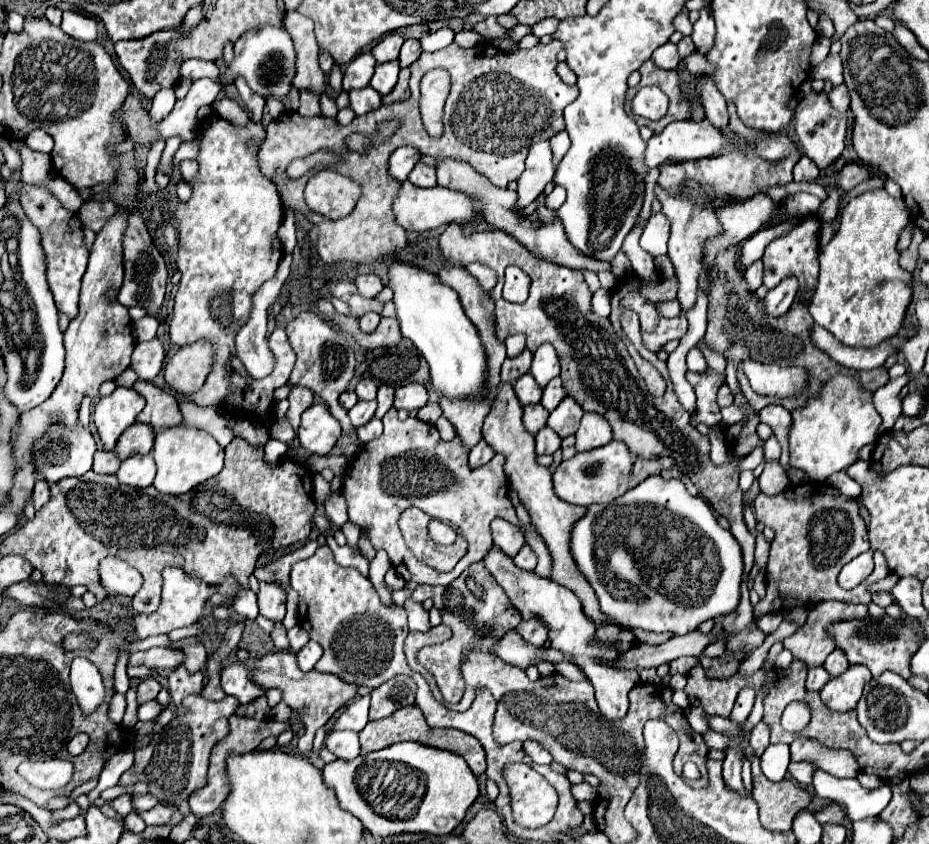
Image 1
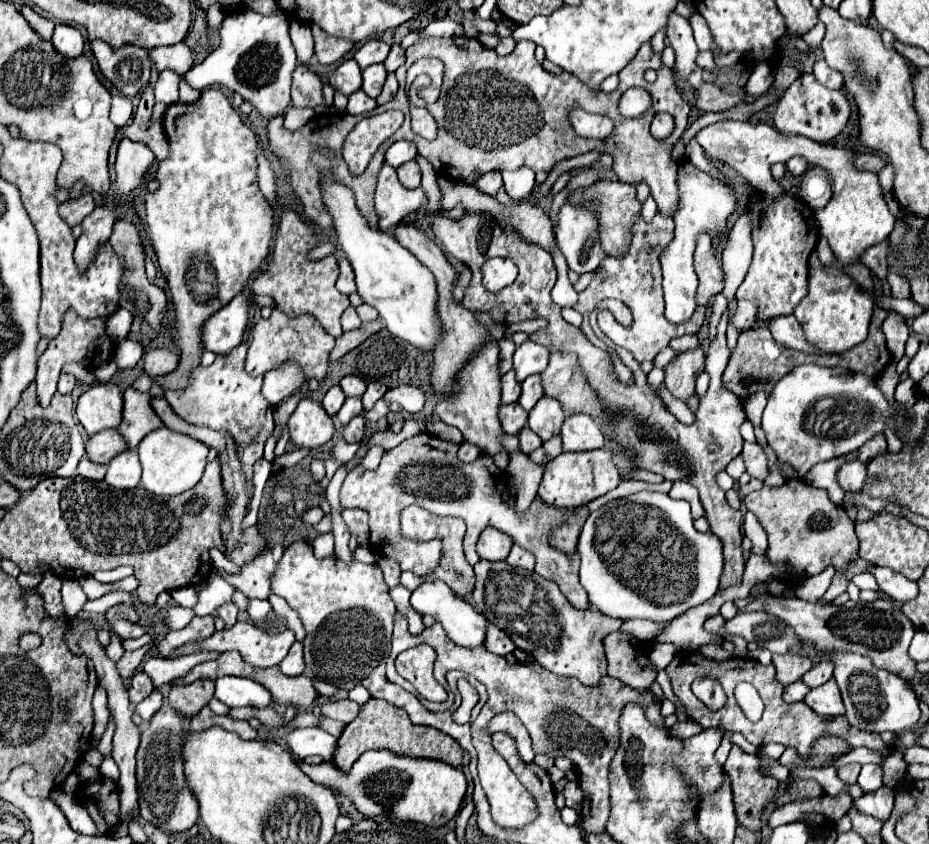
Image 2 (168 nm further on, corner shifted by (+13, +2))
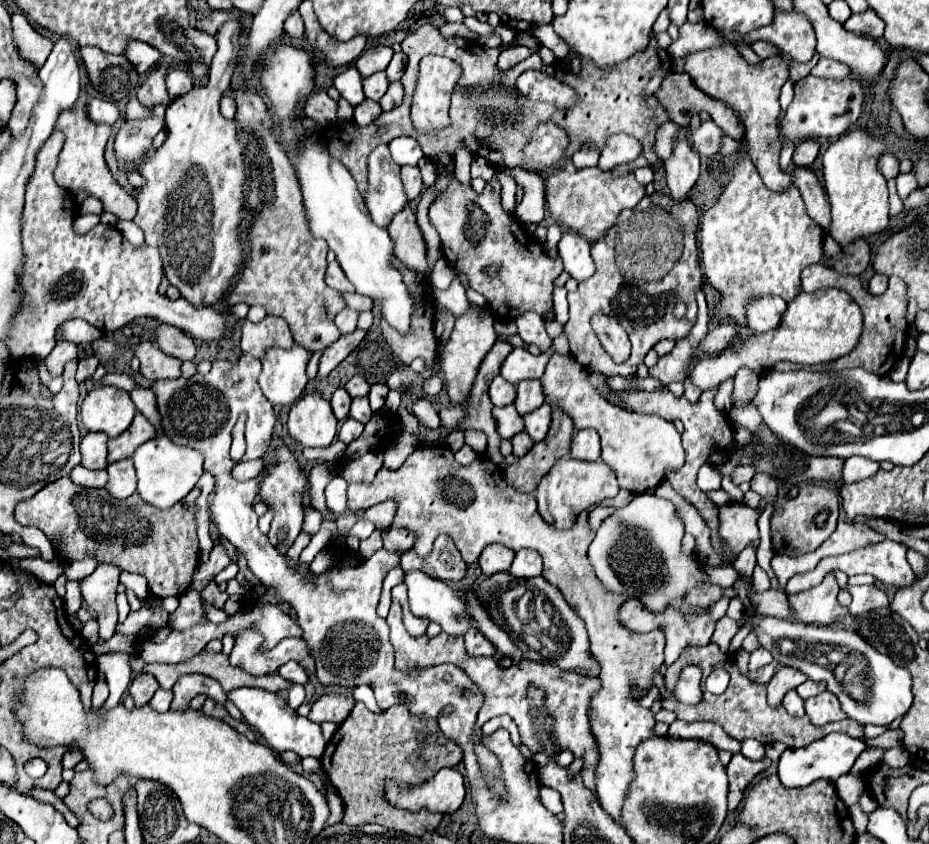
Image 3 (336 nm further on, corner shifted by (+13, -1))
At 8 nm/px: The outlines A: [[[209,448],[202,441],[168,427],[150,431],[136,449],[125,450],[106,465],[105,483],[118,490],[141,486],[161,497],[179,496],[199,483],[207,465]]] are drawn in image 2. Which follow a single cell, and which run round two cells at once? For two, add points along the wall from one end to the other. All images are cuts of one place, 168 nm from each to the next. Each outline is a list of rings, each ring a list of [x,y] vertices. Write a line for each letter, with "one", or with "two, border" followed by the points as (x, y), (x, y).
A: two, border (135, 449), (141, 468), (140, 485)

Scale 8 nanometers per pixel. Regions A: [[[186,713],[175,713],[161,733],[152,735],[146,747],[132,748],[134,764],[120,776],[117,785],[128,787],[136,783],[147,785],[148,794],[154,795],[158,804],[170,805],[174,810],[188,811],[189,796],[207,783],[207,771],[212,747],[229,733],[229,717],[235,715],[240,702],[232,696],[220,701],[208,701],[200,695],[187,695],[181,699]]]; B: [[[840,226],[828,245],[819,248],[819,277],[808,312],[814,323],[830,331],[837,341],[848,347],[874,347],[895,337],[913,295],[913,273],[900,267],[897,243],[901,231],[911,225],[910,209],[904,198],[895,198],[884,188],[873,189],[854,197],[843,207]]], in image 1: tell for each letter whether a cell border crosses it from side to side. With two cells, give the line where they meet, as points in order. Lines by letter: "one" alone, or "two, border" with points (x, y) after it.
A: one
B: one

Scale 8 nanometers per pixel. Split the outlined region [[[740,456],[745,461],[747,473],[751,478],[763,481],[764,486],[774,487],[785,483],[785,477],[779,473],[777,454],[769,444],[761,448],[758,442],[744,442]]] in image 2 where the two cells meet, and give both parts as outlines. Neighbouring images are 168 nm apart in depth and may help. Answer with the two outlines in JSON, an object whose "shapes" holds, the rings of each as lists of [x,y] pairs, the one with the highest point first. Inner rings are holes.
{"shapes":[[[[744,442],[740,454],[743,457],[746,471],[751,478],[764,481],[768,475],[768,459],[765,456],[764,448],[758,442]]],[[[769,444],[764,446],[764,452],[768,459],[768,475],[763,481],[764,486],[774,487],[783,485],[786,479],[779,473],[777,454],[775,454],[775,451],[773,451]]]]}

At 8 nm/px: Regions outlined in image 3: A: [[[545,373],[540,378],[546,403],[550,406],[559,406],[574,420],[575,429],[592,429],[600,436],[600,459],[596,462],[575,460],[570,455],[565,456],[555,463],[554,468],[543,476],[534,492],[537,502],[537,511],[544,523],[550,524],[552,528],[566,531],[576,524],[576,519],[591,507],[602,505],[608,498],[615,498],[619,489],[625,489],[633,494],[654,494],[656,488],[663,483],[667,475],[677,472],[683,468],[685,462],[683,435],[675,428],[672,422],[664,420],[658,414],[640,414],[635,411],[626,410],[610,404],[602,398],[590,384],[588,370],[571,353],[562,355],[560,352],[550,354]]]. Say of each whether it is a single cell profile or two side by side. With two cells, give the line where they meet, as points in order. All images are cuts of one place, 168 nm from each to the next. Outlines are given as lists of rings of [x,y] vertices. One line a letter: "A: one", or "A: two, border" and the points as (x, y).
A: two, border (599, 459), (615, 474), (617, 485), (620, 488)

